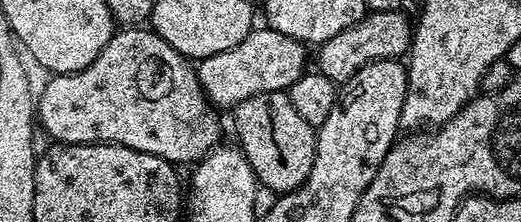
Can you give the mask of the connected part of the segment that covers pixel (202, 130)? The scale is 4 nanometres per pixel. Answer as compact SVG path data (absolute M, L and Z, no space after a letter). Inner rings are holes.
M125 26L114 31L113 36L107 42L107 46L103 46L99 58L95 58L95 62L91 66L87 66L78 72L63 74L62 76L54 75L49 78L49 81L45 84L45 89L39 92L35 100L36 119L39 121L40 127L41 124L45 127L46 134L51 138L50 141L59 144L122 144L131 150L155 154L159 158L168 160L174 166L182 166L181 164L196 165L197 161L203 159L208 152L213 151L222 143L221 120L217 115L219 115L218 109L210 104L204 90L201 89L196 67L186 57L178 54L167 41L159 38L157 32L145 26Z

